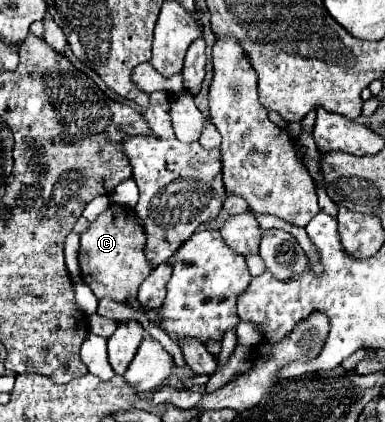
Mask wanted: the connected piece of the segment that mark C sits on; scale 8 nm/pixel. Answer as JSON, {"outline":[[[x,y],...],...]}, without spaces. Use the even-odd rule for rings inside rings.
{"outline":[[[111,205],[105,213],[101,213],[81,235],[79,249],[79,265],[81,277],[97,295],[97,299],[113,297],[115,301],[125,301],[129,295],[137,295],[139,285],[151,273],[151,265],[143,253],[145,247],[145,231],[141,225],[133,221],[127,209],[119,205]]]}

